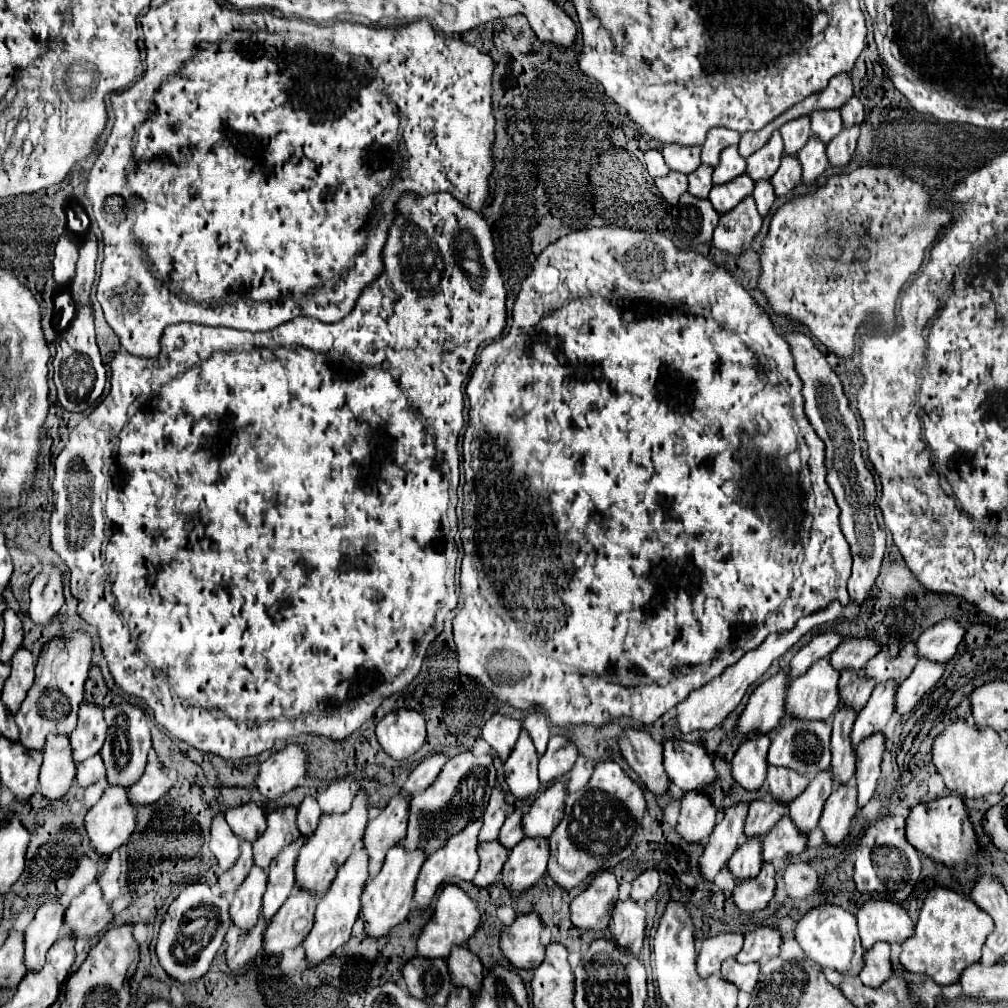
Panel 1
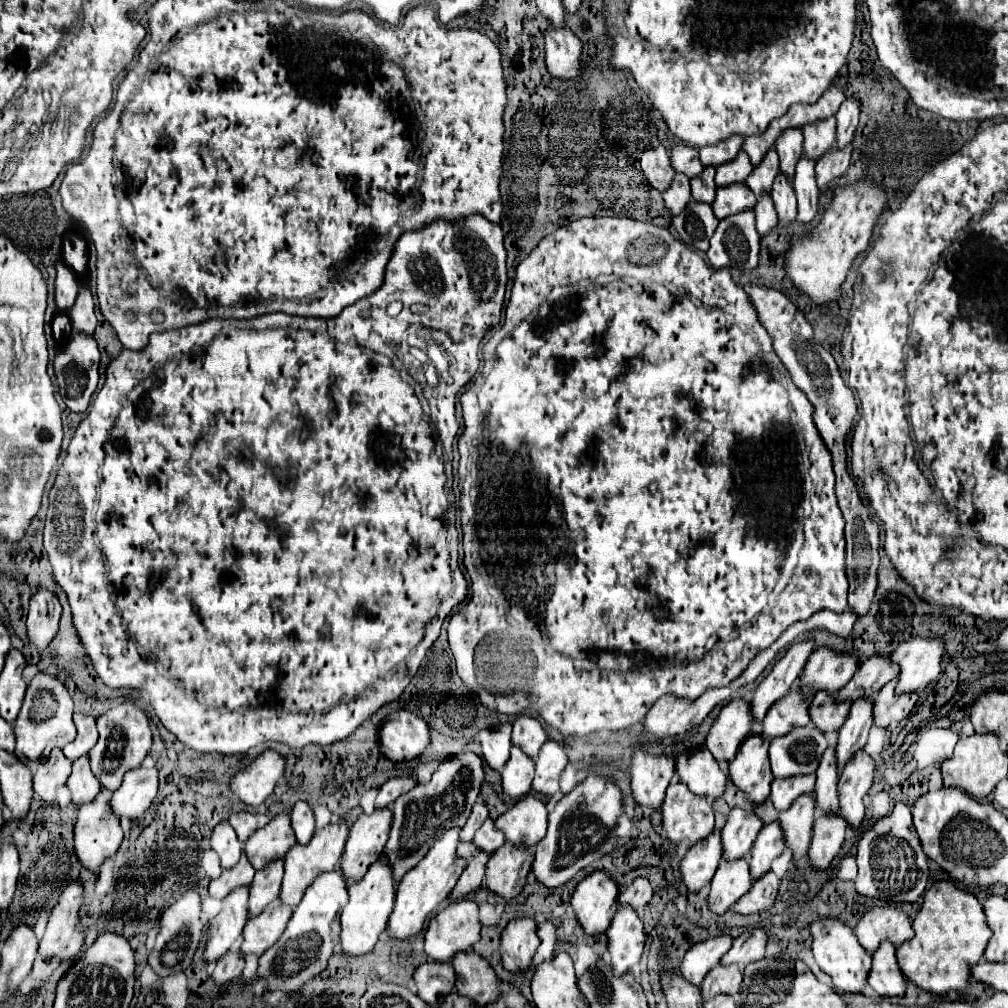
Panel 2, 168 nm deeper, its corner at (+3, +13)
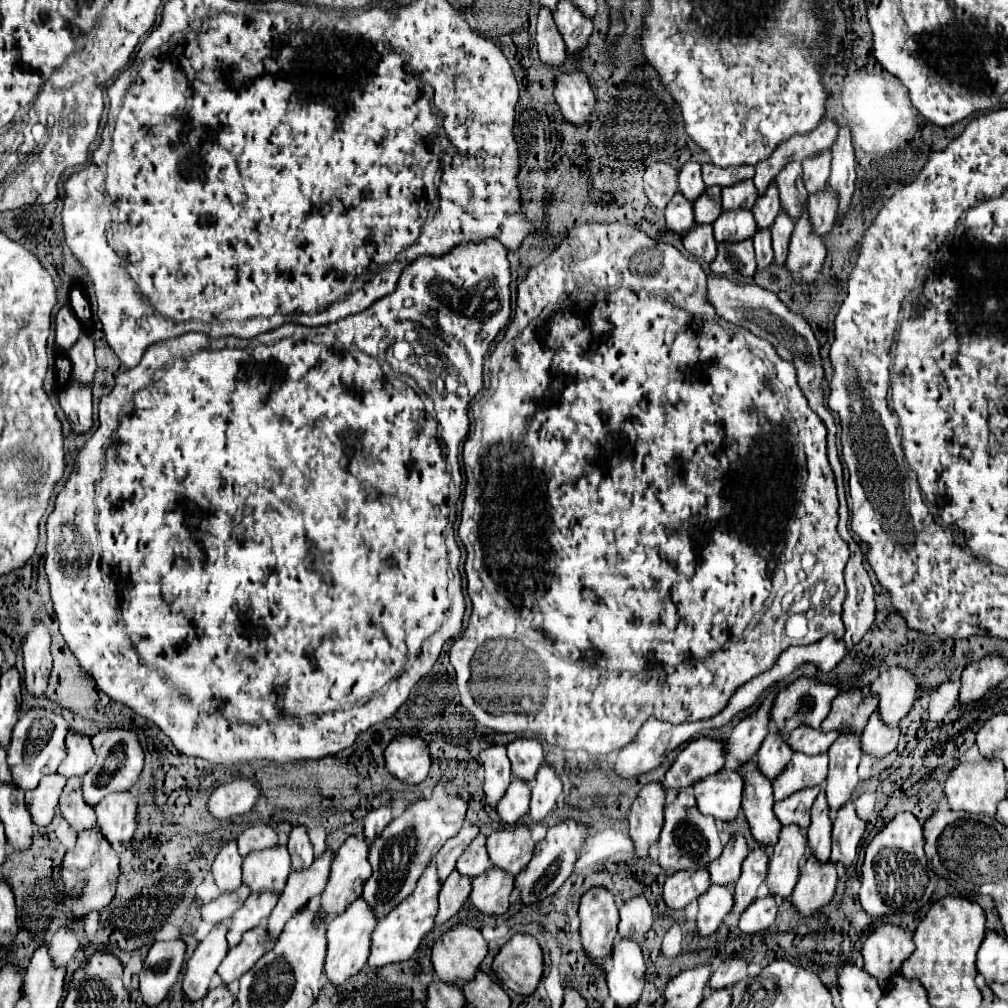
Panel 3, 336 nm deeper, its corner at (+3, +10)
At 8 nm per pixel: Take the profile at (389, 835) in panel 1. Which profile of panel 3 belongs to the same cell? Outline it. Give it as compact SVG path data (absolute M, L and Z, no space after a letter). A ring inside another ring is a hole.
M348 837L338 849L328 885L322 893L320 911L328 917L340 915L354 899L360 897L364 883L372 875L368 861L370 843L364 837Z

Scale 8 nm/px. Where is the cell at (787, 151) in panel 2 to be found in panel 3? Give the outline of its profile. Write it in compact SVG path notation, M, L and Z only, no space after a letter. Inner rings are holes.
M798 161L784 165L784 169L776 177L776 185L780 191L782 207L788 207L788 213L792 215L792 219L796 219L808 197L808 191L802 183L802 165Z

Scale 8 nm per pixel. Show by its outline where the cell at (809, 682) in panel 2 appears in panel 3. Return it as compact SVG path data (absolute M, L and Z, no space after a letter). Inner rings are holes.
M800 677L778 691L772 709L772 721L784 733L792 733L800 723L820 727L830 713L830 703L840 693L832 683L822 683L816 677Z

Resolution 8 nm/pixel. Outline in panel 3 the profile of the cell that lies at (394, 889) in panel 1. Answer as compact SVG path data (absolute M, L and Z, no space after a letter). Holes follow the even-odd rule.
M358 897L356 903L350 903L342 915L336 915L328 929L326 929L326 939L328 939L328 955L326 955L326 975L334 985L344 983L350 979L354 973L358 973L370 955L370 945L372 945L372 931L378 925L380 919L376 919L376 913L368 903L364 903L364 897Z

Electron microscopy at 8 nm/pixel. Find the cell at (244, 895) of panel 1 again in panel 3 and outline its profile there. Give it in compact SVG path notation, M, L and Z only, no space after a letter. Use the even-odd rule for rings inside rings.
M218 923L214 929L208 933L204 941L198 943L194 955L190 957L184 973L184 983L182 989L190 1001L198 1001L208 993L212 975L216 973L218 965L228 953L228 923Z

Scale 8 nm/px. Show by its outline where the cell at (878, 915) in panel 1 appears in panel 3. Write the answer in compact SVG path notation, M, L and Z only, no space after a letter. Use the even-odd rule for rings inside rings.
M880 925L876 927L862 947L864 969L868 969L880 983L890 979L890 973L900 967L914 951L912 937L900 925Z

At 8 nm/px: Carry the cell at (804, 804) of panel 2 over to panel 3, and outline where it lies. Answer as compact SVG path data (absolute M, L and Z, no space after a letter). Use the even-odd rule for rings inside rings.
M784 825L780 839L772 849L768 863L768 889L772 895L788 897L798 881L800 859L806 855L806 829L798 825Z

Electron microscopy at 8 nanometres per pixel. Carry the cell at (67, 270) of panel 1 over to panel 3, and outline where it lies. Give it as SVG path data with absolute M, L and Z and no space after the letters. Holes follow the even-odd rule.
M62 305L62 309L58 309L56 313L56 347L58 351L68 351L68 347L72 347L72 343L76 343L76 335L80 335L82 331L82 323L80 319L76 319L74 311L70 305Z

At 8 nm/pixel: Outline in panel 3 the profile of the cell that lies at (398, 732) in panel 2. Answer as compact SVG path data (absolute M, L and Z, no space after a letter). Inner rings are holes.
M404 733L396 735L388 743L384 757L386 757L386 769L394 777L410 785L424 781L432 763L428 743L422 737L404 735Z

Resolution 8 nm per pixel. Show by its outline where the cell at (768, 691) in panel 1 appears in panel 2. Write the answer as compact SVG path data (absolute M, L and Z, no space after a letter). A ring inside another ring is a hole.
M734 700L722 708L704 740L704 748L708 748L718 762L730 762L734 760L744 738L750 736L752 726L754 720L750 704L744 700Z

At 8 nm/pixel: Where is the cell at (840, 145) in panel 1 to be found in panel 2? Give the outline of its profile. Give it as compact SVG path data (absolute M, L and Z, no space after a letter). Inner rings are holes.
M846 146L844 150L834 148L816 162L816 184L820 192L826 192L836 178L846 174L850 166L850 152L852 152L852 146Z

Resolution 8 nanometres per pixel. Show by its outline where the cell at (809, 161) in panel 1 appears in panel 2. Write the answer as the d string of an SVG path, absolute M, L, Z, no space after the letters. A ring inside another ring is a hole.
M802 156L802 160L796 166L796 176L792 180L796 198L798 198L798 224L808 224L814 220L818 212L818 186L816 186L816 174L814 174L814 160L808 160Z

